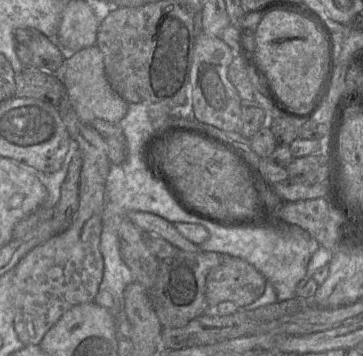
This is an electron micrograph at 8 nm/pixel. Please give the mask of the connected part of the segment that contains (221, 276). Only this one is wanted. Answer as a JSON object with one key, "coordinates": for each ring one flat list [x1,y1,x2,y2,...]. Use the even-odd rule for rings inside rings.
{"coordinates":[[224,258,206,277,208,307,214,309,223,301,247,306,262,296,266,283,266,278,246,260]]}

